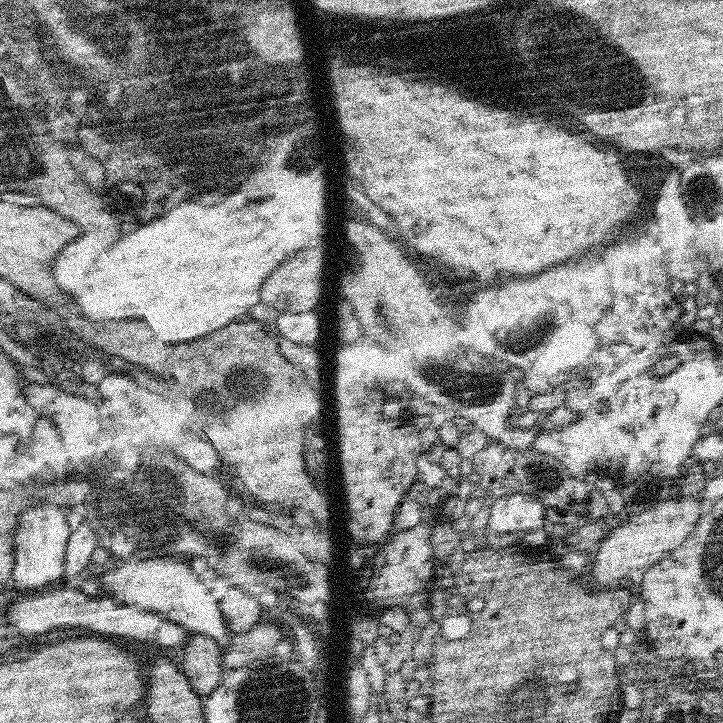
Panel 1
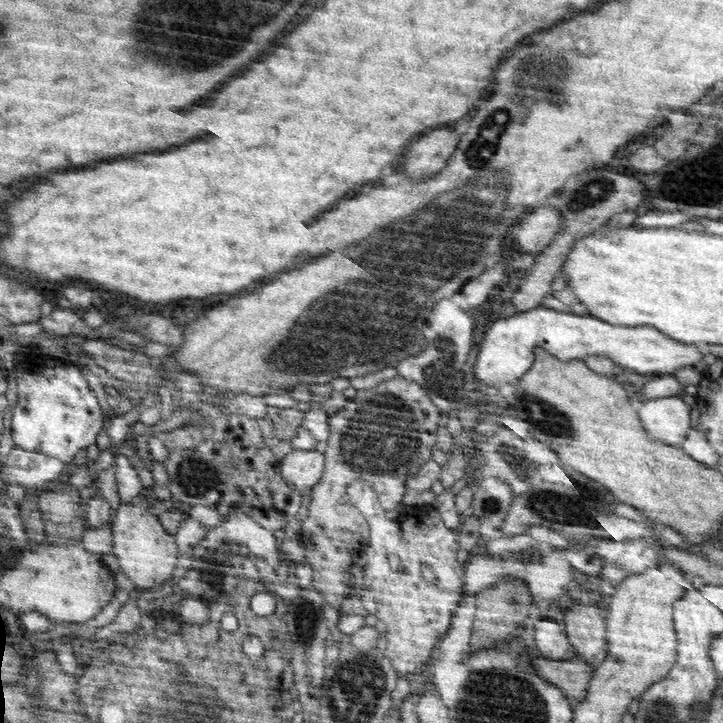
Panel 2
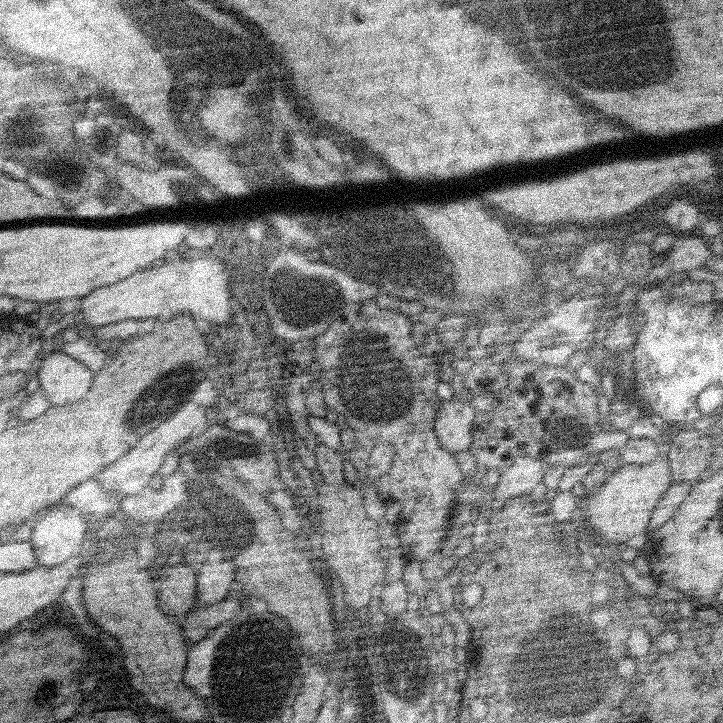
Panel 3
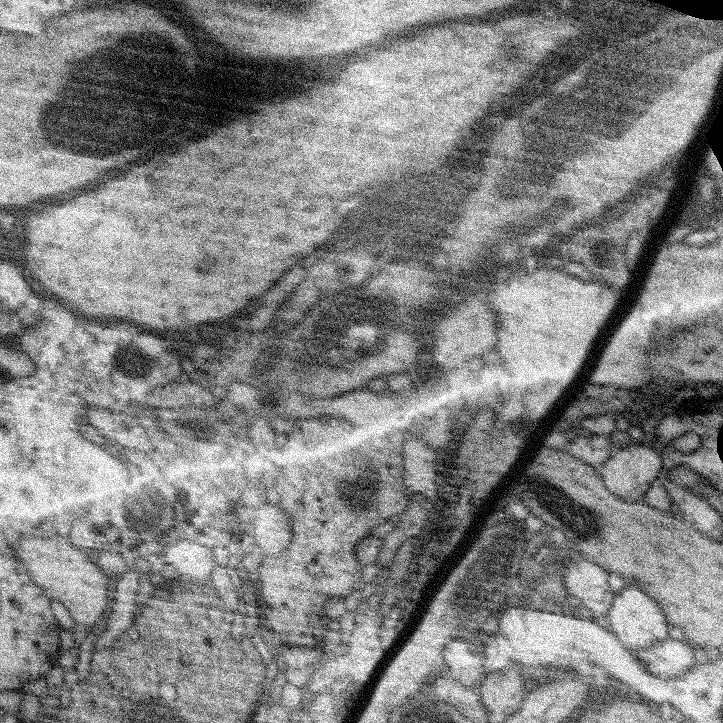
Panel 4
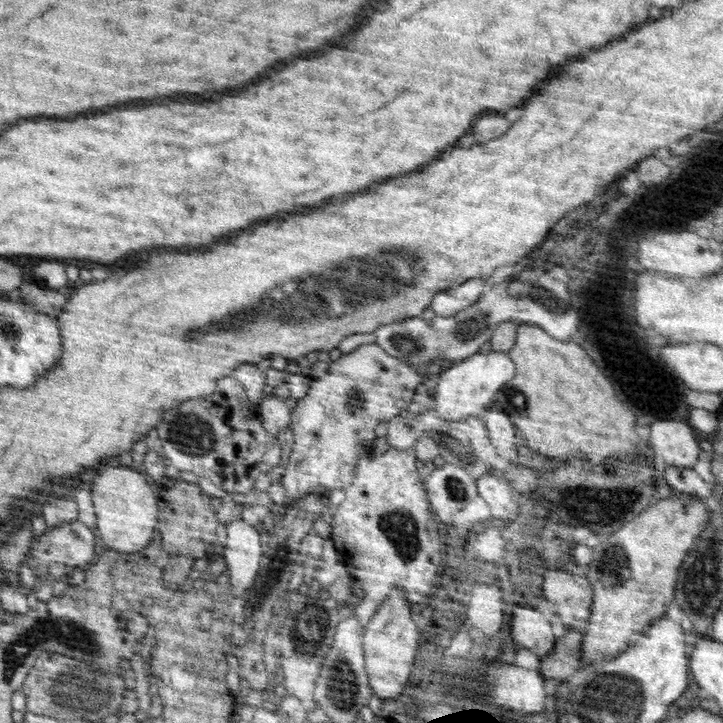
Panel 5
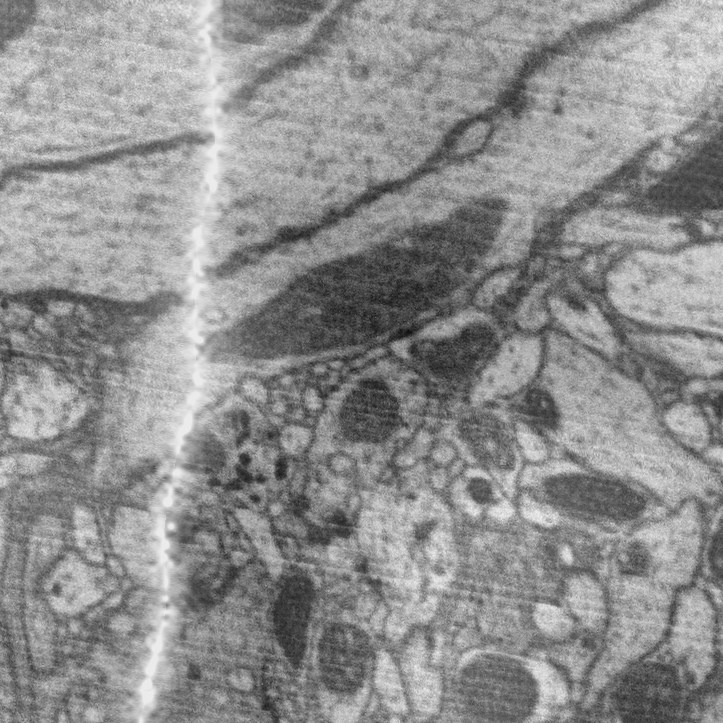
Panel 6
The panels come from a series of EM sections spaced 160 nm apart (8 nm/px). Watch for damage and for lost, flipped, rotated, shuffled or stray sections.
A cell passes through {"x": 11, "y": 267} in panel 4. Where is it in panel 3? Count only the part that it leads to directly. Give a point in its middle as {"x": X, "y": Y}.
{"x": 682, "y": 215}

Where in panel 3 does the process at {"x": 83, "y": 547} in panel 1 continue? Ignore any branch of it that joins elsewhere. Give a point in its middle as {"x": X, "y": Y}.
{"x": 130, "y": 474}

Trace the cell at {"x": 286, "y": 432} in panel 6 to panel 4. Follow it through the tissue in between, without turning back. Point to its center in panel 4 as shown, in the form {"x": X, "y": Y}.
{"x": 268, "y": 524}

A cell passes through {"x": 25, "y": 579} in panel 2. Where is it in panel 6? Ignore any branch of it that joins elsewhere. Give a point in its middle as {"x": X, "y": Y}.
{"x": 70, "y": 586}

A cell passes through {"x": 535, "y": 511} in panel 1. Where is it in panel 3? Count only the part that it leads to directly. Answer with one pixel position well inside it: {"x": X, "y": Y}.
{"x": 523, "y": 475}

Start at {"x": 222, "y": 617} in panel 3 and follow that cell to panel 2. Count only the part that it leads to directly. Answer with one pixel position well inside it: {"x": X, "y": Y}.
{"x": 574, "y": 677}

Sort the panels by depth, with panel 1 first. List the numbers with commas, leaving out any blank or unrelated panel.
1, 4, 3, 2, 6, 5

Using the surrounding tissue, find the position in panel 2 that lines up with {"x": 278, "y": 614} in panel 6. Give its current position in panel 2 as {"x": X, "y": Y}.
{"x": 291, "y": 635}

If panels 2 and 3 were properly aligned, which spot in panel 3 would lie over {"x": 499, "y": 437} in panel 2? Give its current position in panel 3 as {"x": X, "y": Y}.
{"x": 255, "y": 373}

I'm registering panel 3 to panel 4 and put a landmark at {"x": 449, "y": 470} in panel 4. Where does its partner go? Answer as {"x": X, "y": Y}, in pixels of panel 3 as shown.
{"x": 283, "y": 359}

